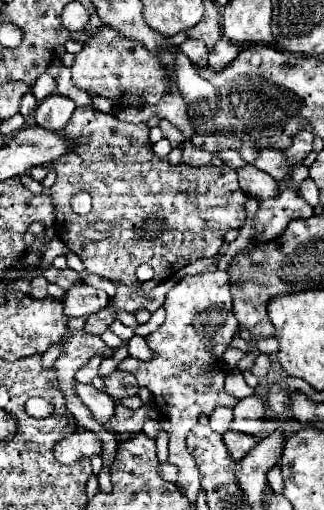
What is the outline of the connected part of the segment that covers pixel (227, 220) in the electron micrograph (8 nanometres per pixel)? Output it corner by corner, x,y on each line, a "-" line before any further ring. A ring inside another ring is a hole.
77,107
61,135
73,139
77,147
59,161
51,163
57,171
57,181
51,187
51,199
57,215
53,227
57,231
57,237
67,245
67,249
81,257
89,273
95,273
113,283
131,285
139,283
135,275
137,267
147,263
153,269
155,277
141,283
141,287
149,291
161,281
171,279
185,265
201,257
215,257
225,239
225,233
229,229
241,227
247,219
245,203
249,197
239,189
235,169
227,165
173,165
167,161
167,157
157,157
153,153
147,123
123,123
111,113
93,113
93,109
-
79,191
87,191
93,197
93,209
87,215
77,215
71,209
69,201

